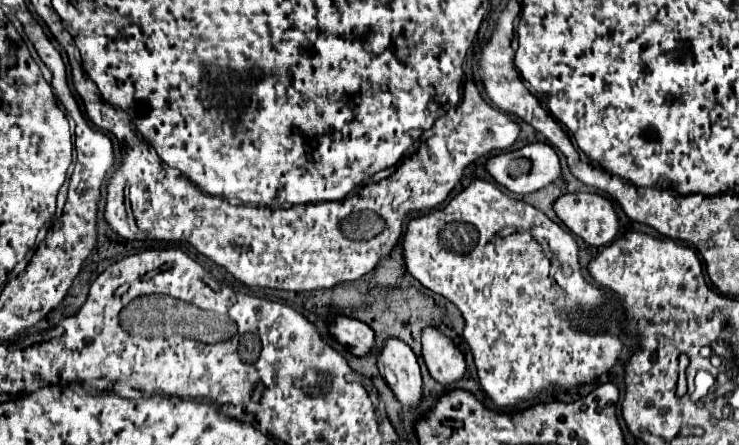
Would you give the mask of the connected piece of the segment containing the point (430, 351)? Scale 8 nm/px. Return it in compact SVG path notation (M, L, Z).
M424 329L422 331L422 357L430 371L430 375L440 385L452 385L460 381L466 373L466 361L460 349L444 337L438 329Z

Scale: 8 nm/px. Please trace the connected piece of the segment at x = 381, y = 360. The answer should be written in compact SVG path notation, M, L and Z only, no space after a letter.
M390 339L378 357L378 369L402 407L414 409L422 403L422 375L418 359L406 343Z

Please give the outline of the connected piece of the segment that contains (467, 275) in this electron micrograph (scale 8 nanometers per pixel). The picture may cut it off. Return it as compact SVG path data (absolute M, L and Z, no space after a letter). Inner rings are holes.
M472 181L442 209L410 221L402 249L408 273L460 309L466 323L464 341L474 355L480 385L502 411L516 407L522 401L537 401L544 392L568 393L580 385L592 383L598 373L602 375L610 371L618 361L632 355L632 347L612 331L580 327L574 325L570 317L578 315L578 311L594 311L610 303L610 297L602 289L584 279L574 236L550 221L536 207L504 195L488 181ZM550 273L556 273L556 283L562 291L550 283Z

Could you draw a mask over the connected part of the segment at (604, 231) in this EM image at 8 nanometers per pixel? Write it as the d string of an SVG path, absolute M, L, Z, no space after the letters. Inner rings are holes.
M566 193L556 199L554 211L560 217L560 221L578 237L582 237L588 245L600 247L614 241L618 235L618 217L614 211L614 205L610 199L598 195L598 193Z

